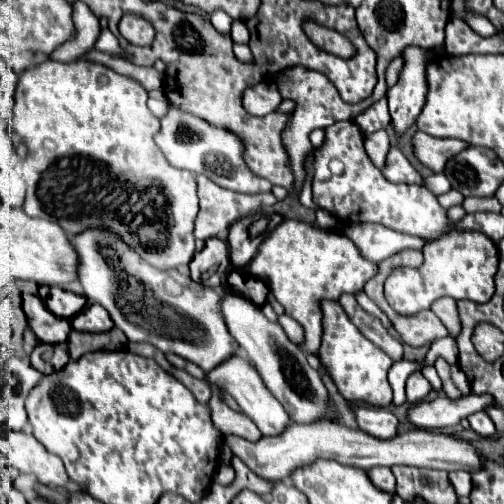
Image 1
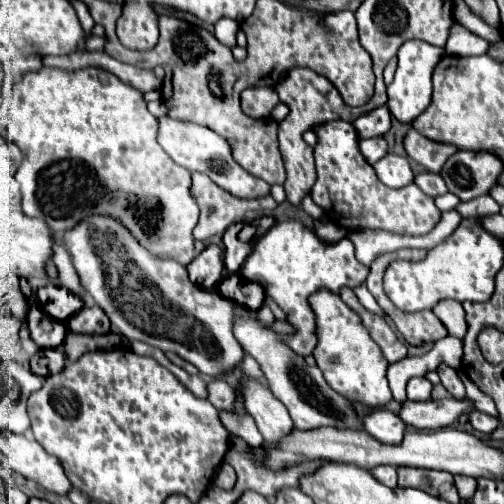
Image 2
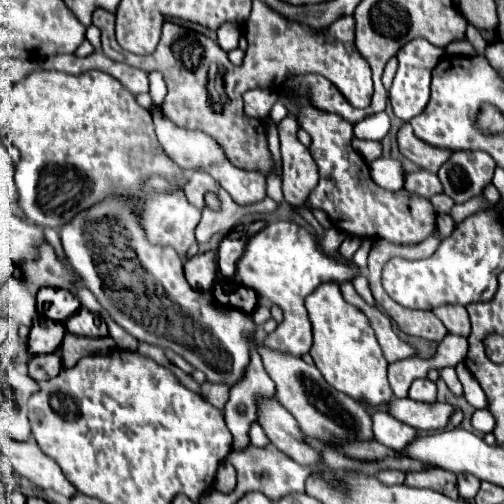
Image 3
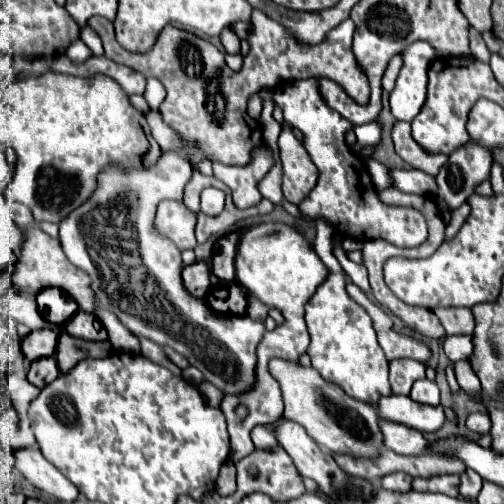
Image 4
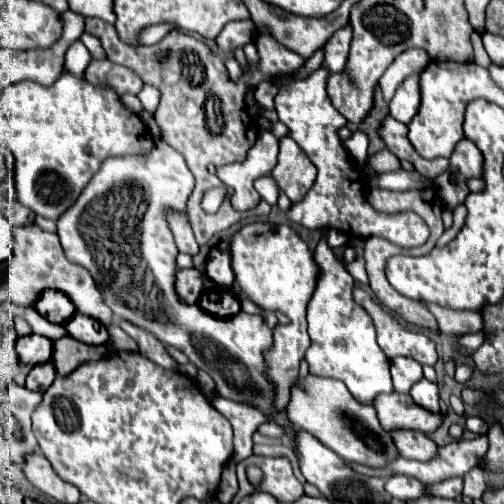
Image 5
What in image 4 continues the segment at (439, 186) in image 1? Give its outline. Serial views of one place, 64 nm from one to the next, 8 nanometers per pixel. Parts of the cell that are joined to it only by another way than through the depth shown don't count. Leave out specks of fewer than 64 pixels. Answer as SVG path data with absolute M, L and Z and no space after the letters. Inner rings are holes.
M392 168L390 178L392 178L392 184L394 184L392 188L398 188L400 192L412 192L412 194L420 194L420 196L436 194L434 176L428 176L428 174L420 172L420 170Z

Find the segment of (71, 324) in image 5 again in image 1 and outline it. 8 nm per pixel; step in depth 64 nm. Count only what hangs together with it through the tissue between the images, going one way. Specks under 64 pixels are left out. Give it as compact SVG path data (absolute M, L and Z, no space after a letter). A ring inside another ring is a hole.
M92 304L92 306L84 308L84 312L76 314L70 320L70 324L78 332L108 332L110 328L114 328L108 312L104 312L104 308L100 308L100 304Z

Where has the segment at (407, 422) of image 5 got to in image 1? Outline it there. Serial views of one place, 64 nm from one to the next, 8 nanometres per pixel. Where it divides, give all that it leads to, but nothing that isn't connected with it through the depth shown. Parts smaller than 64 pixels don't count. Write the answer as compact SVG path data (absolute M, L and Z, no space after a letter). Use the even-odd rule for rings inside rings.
M468 394L458 400L452 400L448 396L438 396L432 402L416 402L408 408L406 422L418 428L446 428L456 426L462 418L470 416L472 412L484 410L486 406L494 404L492 396L484 394Z

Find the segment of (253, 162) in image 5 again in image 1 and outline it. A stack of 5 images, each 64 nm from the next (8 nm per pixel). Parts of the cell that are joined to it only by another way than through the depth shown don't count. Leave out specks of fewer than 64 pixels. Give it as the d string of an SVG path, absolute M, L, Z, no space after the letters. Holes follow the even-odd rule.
M172 106L160 122L162 128L154 140L172 166L190 170L194 174L204 174L218 186L232 192L240 192L240 194L270 192L272 184L248 170L248 166L242 160L242 144L230 132L224 132L222 128L216 128L196 116L186 116L184 112L176 112L176 108Z

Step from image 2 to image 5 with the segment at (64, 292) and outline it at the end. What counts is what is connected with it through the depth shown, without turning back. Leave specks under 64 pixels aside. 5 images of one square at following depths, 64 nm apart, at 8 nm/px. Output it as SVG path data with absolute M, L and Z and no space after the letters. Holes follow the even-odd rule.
M52 290L40 296L40 300L36 302L36 310L40 312L40 316L44 316L48 322L54 322L54 324L66 324L74 316L74 308L68 296Z

